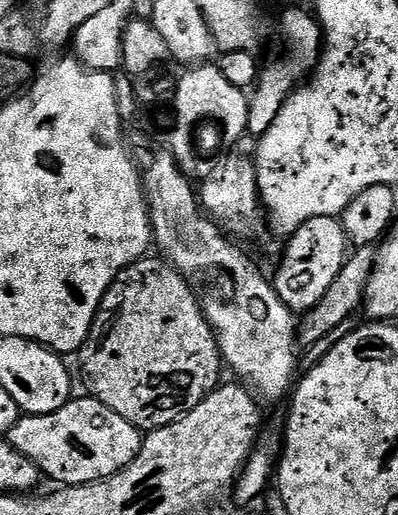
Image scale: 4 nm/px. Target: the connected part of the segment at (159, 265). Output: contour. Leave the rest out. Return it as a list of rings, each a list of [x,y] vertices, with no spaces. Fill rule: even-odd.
[[[145,256],[139,262],[130,264],[112,281],[112,287],[104,293],[104,298],[100,301],[100,307],[92,321],[88,338],[78,351],[80,370],[84,373],[85,384],[88,385],[87,393],[91,397],[97,398],[102,404],[106,404],[106,408],[118,412],[118,416],[122,416],[130,424],[134,424],[136,429],[141,432],[151,432],[163,426],[169,426],[171,422],[177,422],[186,412],[194,409],[207,394],[211,394],[216,389],[221,381],[220,370],[222,371],[222,359],[220,347],[216,345],[216,334],[212,330],[212,325],[205,318],[204,311],[200,303],[197,302],[192,287],[189,286],[184,275],[173,268],[171,262],[161,260],[159,257],[156,257],[157,259],[152,257]]]

